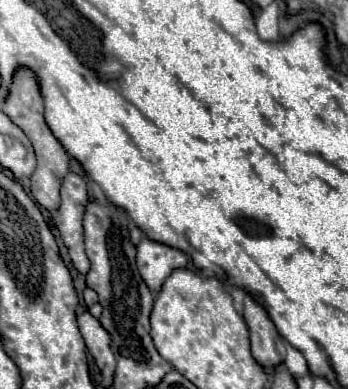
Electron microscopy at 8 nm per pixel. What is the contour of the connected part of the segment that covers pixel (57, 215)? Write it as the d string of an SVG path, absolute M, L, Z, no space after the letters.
M73 171L63 177L63 187L61 187L61 207L51 213L53 223L61 231L61 237L69 249L71 261L79 273L87 273L91 263L87 261L85 255L85 245L83 245L83 213L85 213L85 203L87 203L87 187L85 179Z

